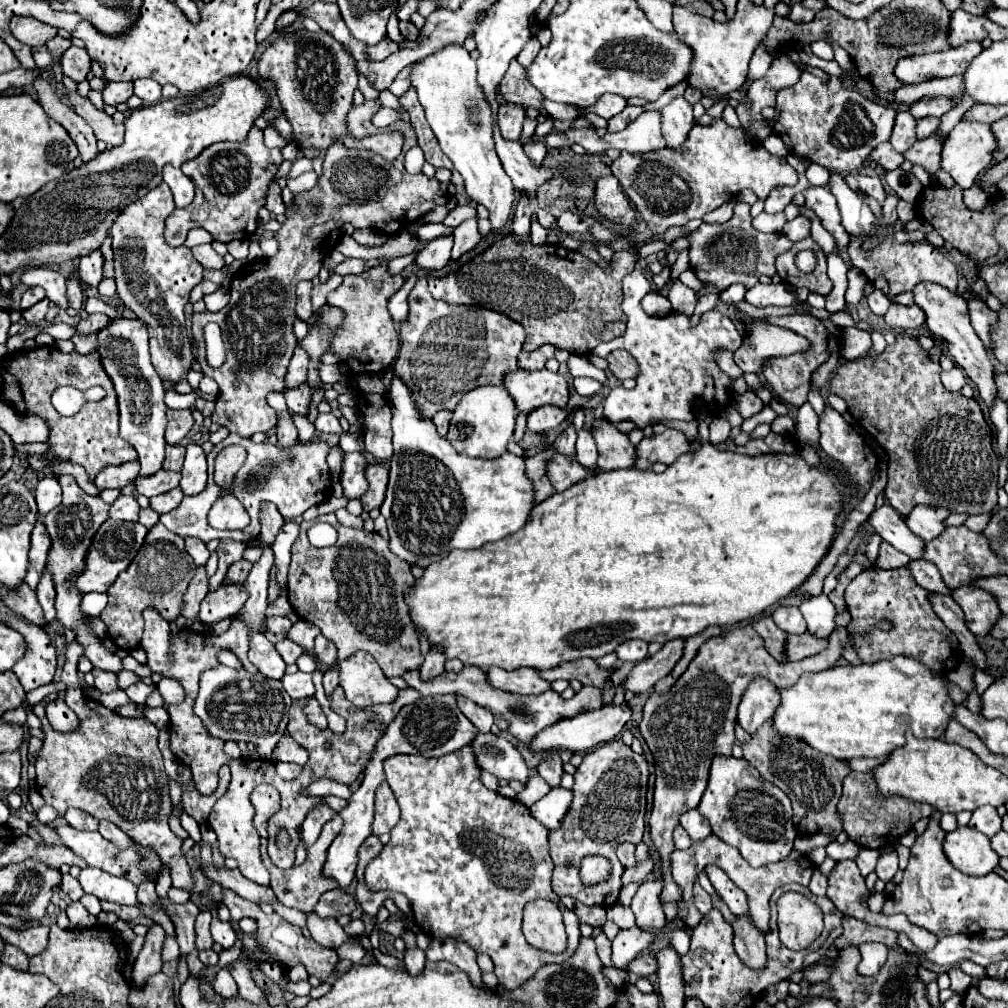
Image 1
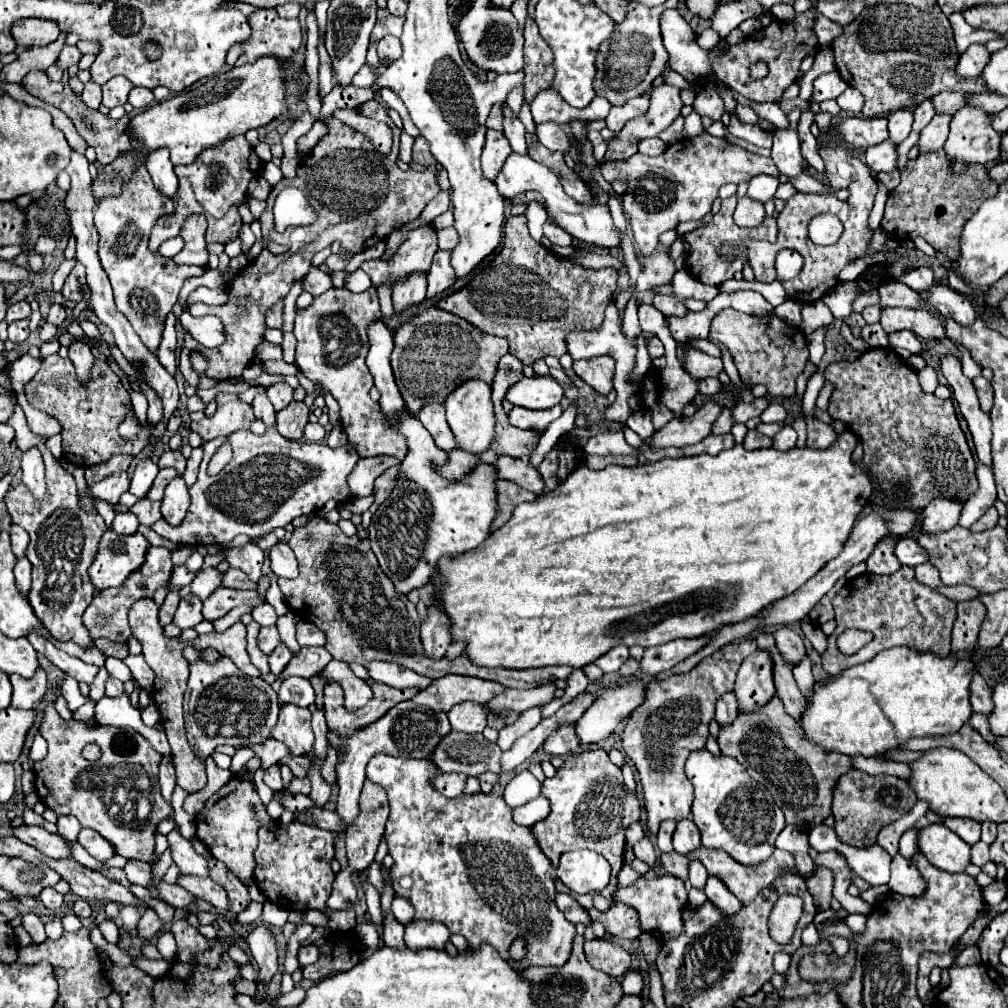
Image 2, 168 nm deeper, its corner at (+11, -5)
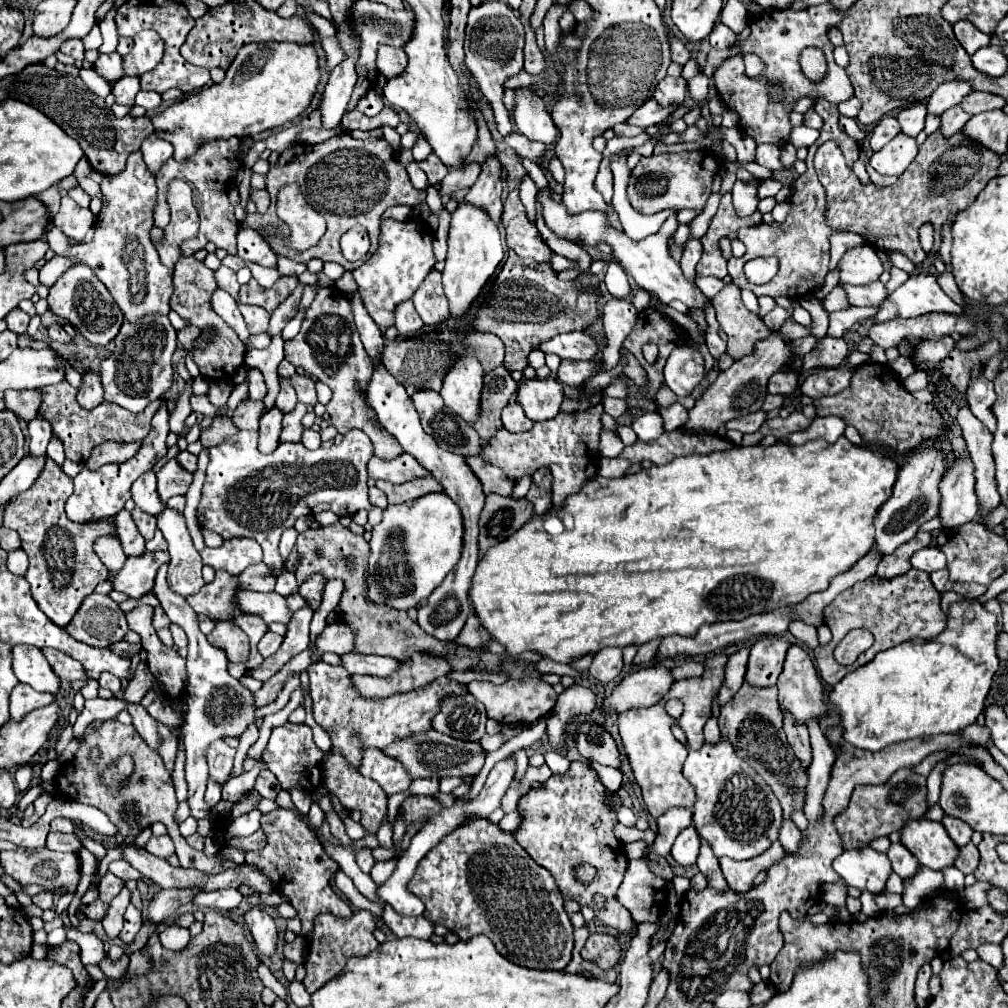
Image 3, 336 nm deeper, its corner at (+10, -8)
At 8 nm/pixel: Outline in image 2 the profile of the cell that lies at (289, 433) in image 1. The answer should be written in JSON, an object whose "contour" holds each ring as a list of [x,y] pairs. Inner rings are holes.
{"contour":[[[265,392],[257,394],[257,396],[253,398],[251,406],[253,406],[255,416],[257,416],[257,418],[261,418],[261,420],[265,422],[265,426],[275,426],[275,410],[273,410],[273,406],[271,406],[269,398],[265,396]]]}

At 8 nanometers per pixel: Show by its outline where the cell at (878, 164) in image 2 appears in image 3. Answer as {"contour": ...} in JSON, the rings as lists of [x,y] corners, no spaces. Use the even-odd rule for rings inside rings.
{"contour":[[[898,133],[886,147],[882,147],[870,157],[870,165],[882,175],[898,177],[908,169],[916,153],[918,153],[916,141],[904,133]]]}

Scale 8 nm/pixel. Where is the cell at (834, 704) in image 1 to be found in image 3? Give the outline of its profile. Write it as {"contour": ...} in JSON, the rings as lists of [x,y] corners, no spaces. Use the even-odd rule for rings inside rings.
{"contour":[[[962,601],[950,605],[948,627],[932,641],[906,641],[902,645],[880,651],[870,663],[848,673],[830,691],[830,705],[840,717],[844,729],[844,741],[868,751],[880,751],[886,745],[938,733],[958,733],[976,723],[976,717],[984,711],[984,701],[992,685],[992,677],[998,671],[996,655],[996,615],[988,613],[978,601]]]}

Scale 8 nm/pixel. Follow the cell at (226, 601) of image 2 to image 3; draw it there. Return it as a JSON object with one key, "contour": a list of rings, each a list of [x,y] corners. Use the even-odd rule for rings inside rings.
{"contour":[[[238,591],[236,607],[244,613],[258,613],[266,623],[288,623],[290,613],[286,599],[278,593],[256,593],[256,591]]]}

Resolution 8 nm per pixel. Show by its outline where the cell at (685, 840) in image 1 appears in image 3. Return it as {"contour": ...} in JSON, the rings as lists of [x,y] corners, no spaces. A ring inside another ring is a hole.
{"contour":[[[672,807],[668,809],[664,815],[660,815],[658,821],[658,835],[656,841],[650,849],[646,849],[644,855],[648,853],[658,853],[662,857],[670,855],[670,847],[674,843],[674,839],[678,837],[678,833],[682,829],[686,829],[692,823],[692,811],[690,809],[682,809],[682,807]]]}

